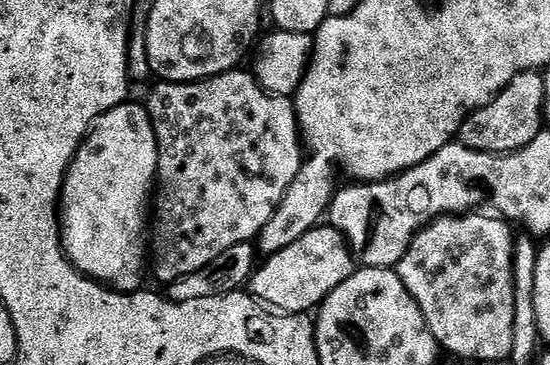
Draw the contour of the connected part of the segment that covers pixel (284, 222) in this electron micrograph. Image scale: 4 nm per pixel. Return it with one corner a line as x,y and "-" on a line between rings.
314,155
304,161
301,172
297,174
296,180
286,190
277,212
272,216
269,224
265,224
265,228
259,234
257,250
260,255
270,256
281,252
281,248
289,248
289,244
301,240
301,236
305,236
305,232
309,232
320,225
330,209
331,201
337,189
335,174
337,175
336,167
328,158

